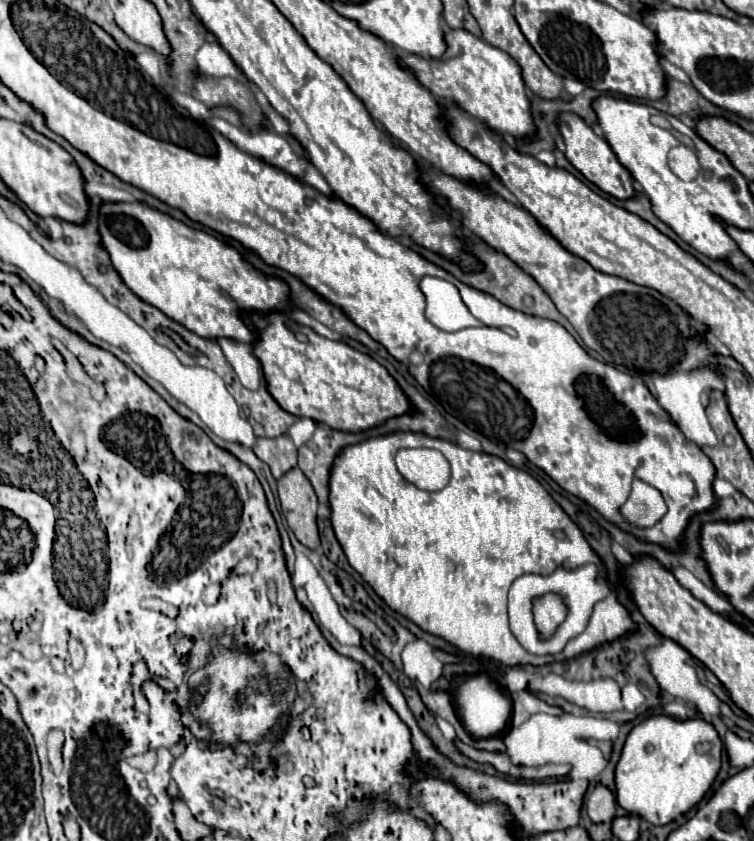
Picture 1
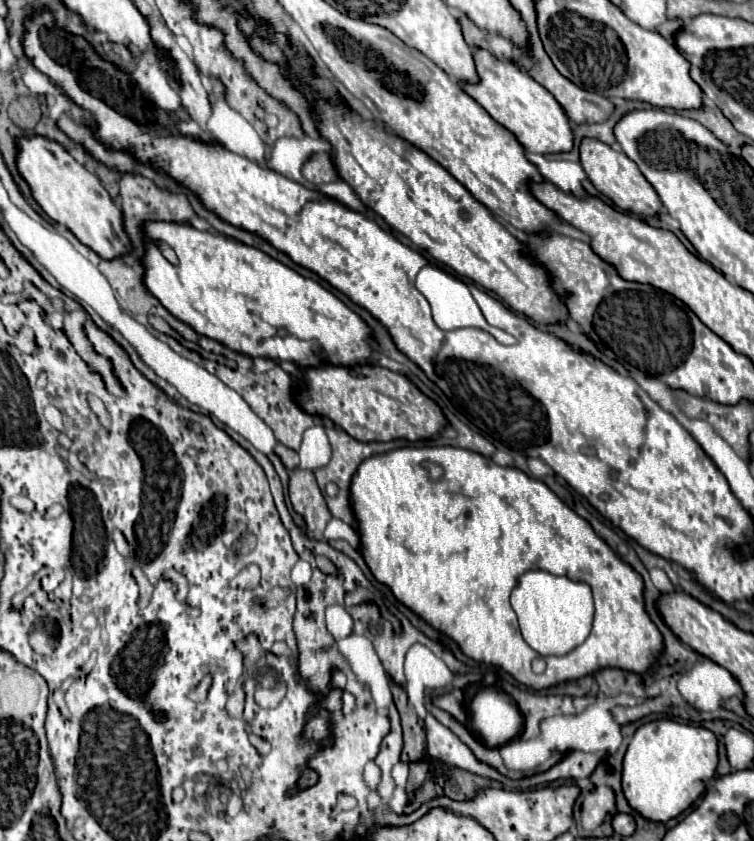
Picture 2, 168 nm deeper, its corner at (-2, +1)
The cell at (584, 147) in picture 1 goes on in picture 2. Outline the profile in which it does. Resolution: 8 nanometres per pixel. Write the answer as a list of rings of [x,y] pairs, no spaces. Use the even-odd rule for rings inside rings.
[[[582,138],[582,142],[580,142],[580,164],[582,164],[584,172],[588,174],[590,182],[596,186],[596,190],[600,190],[604,196],[608,196],[622,210],[630,210],[630,212],[640,214],[640,216],[658,214],[662,202],[660,202],[656,190],[642,176],[636,162],[630,160],[624,152],[618,152],[612,146],[604,144],[596,138]]]

